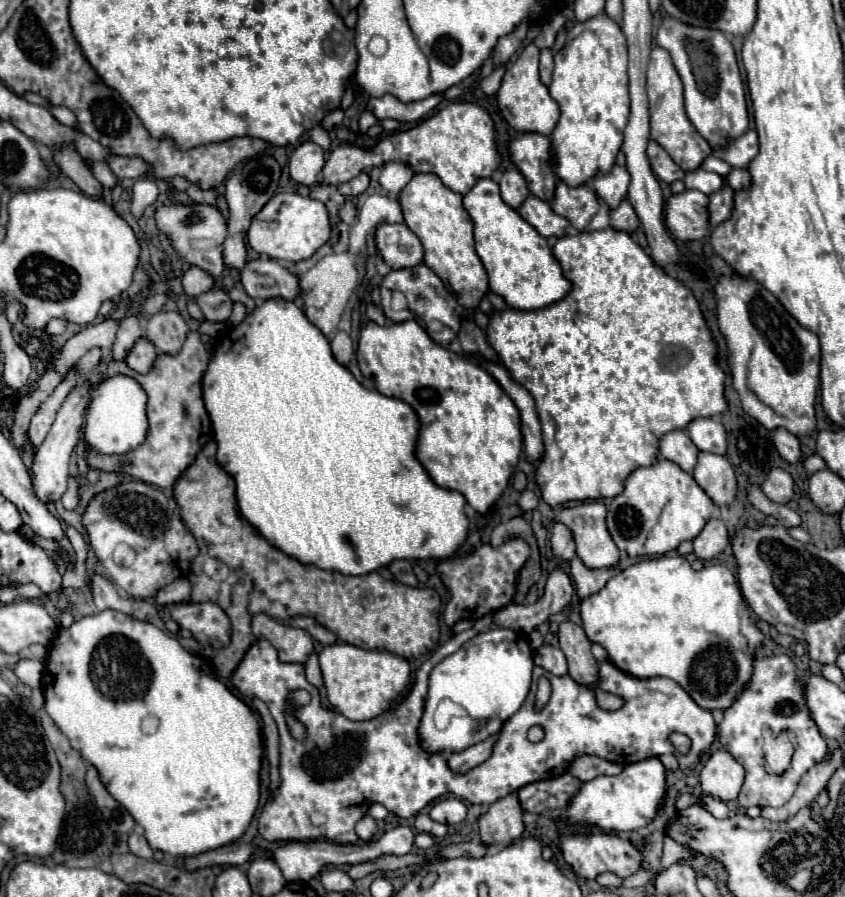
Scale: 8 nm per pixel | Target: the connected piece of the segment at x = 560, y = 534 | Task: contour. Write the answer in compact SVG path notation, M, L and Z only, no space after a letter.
M556 523L556 525L552 527L550 545L552 545L552 553L554 553L558 559L570 561L570 559L576 555L576 545L574 545L572 533L570 533L570 529L568 529L566 525L562 525L562 523Z

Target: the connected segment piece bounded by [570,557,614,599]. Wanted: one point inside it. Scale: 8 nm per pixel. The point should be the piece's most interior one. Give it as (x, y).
(588, 581)

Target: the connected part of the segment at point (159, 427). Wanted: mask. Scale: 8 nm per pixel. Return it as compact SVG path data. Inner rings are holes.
M188 333L182 351L178 355L160 355L152 371L146 375L132 371L124 361L110 359L108 377L130 375L146 391L148 395L146 415L148 415L150 431L146 433L146 441L142 443L142 447L126 455L102 455L86 447L88 465L100 471L122 471L162 489L172 487L180 477L180 473L196 459L198 451L214 437L212 423L202 401L202 375L208 367L208 361L210 355L200 339L200 333Z

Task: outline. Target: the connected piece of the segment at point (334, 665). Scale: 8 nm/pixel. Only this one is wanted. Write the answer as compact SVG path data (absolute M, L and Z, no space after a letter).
M334 643L322 649L320 667L328 701L334 709L340 709L342 715L354 721L366 721L374 719L374 715L382 715L382 711L396 705L398 699L402 699L402 693L410 687L408 661L386 651L366 651L348 643Z

